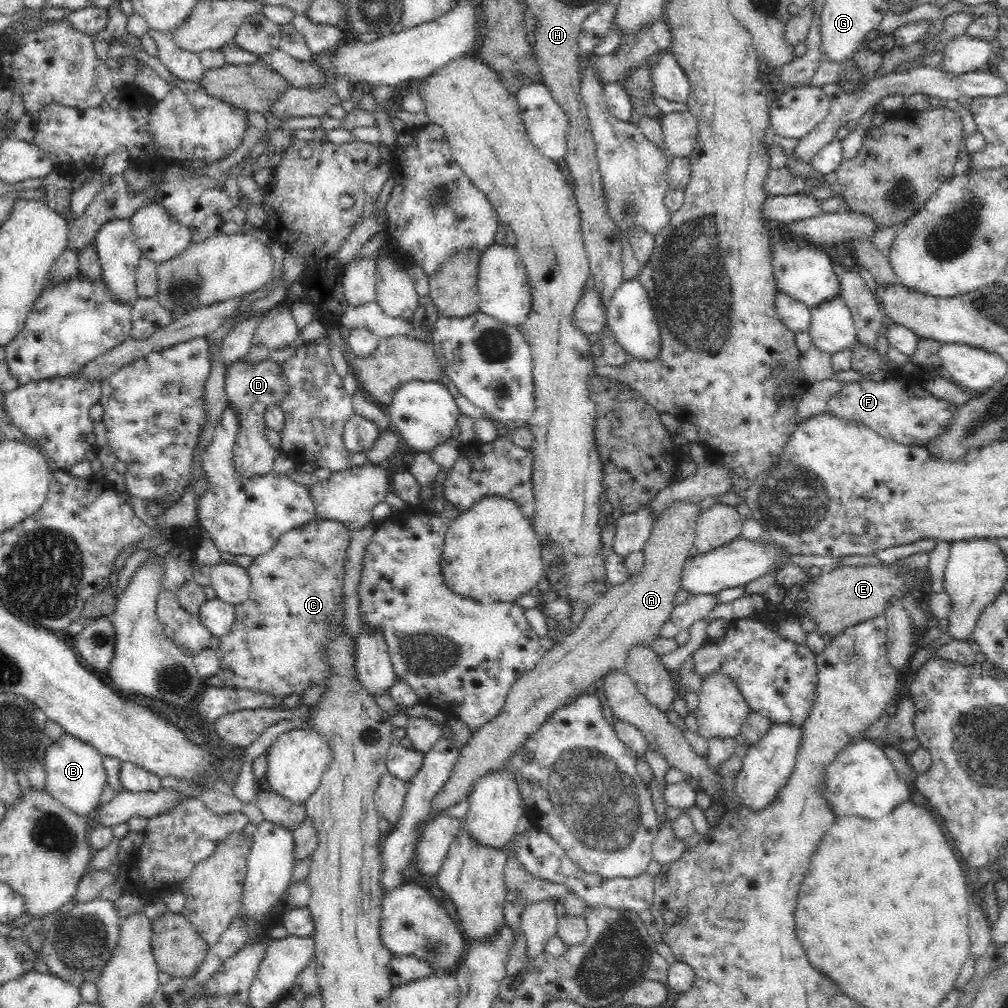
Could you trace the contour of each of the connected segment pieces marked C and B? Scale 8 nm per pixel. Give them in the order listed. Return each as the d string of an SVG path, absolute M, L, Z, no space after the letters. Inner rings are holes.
M312 520L280 536L277 544L247 569L251 578L249 598L235 606L236 622L232 630L220 637L217 675L226 687L248 688L286 697L302 694L310 686L321 685L330 669L324 661L323 642L332 631L342 629L344 596L344 560L350 544L351 530L332 520Z
M64 733L46 747L43 761L46 771L46 793L81 817L91 816L99 806L107 780L102 755L98 750L74 735Z

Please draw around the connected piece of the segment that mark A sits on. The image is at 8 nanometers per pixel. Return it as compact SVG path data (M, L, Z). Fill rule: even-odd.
M674 501L658 515L650 538L641 551L644 553L642 571L631 575L624 584L609 585L608 590L587 608L578 627L546 651L536 667L524 673L511 686L496 718L473 732L460 749L448 780L432 800L428 820L462 800L467 801L478 778L498 772L556 709L590 685L599 683L610 670L625 670L626 658L632 646L651 646L673 611L673 601L682 588L682 570L695 540L700 513L698 503Z

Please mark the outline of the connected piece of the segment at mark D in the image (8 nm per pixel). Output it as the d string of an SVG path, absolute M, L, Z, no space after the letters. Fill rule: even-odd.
M270 358L253 365L238 361L228 366L225 372L225 387L227 405L238 411L240 415L240 430L236 436L233 448L233 465L236 474L240 476L264 476L273 472L273 464L278 451L265 439L266 429L264 411L267 406L280 404L281 398L287 393L287 380L281 373L281 366Z

